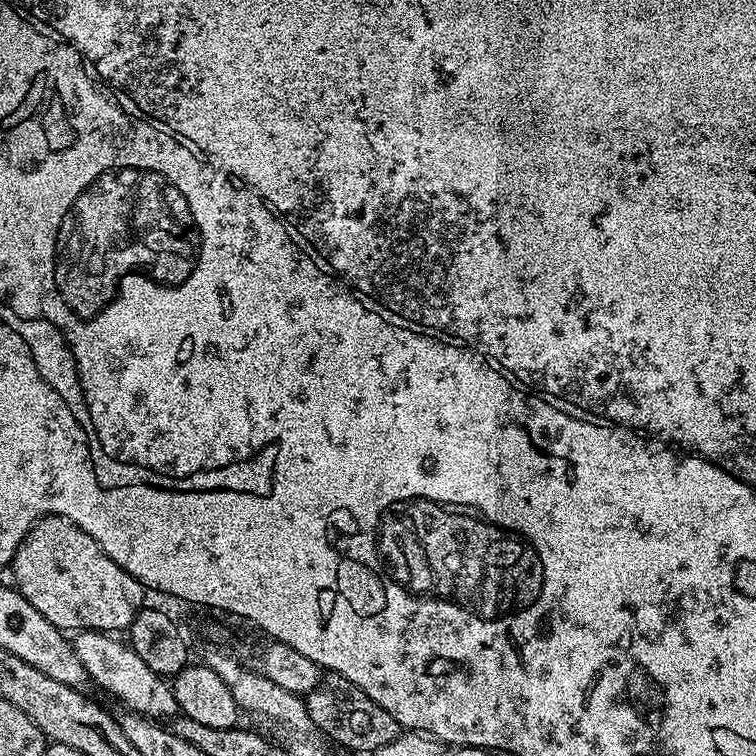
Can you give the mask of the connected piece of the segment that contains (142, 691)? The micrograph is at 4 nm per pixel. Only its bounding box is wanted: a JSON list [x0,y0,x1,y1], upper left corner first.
[72,630,180,722]

